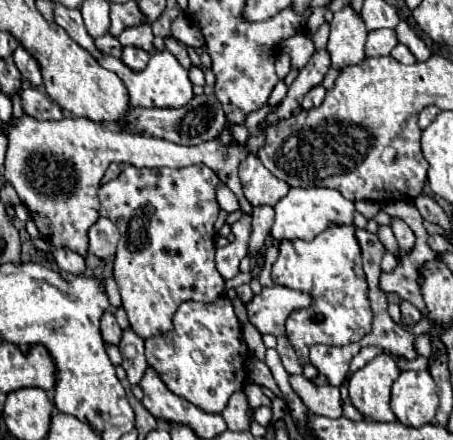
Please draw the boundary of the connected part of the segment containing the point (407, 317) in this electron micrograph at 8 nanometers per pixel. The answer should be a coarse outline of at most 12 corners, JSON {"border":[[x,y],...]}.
{"border":[[408,301],[400,303],[402,321],[406,325],[414,325],[422,319],[420,313]]}

